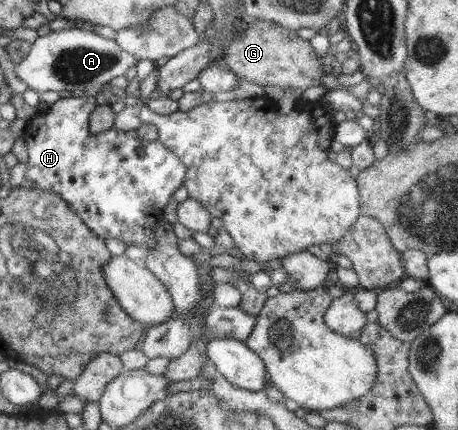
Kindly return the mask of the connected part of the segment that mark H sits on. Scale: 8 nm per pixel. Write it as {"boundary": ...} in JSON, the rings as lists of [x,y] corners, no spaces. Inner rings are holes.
{"boundary":[[[77,93],[72,97],[61,98],[55,104],[52,104],[46,114],[37,112],[33,118],[21,123],[20,131],[22,136],[27,140],[26,146],[29,154],[29,159],[27,161],[28,169],[26,170],[26,177],[23,186],[29,187],[31,185],[30,182],[34,182],[36,188],[52,191],[58,194],[58,196],[61,196],[76,211],[76,214],[78,214],[78,216],[84,221],[84,224],[99,237],[104,239],[116,237],[118,240],[125,242],[126,246],[127,244],[136,242],[140,244],[140,246],[146,246],[143,248],[146,248],[147,254],[150,254],[150,252],[156,252],[157,247],[154,226],[159,220],[159,217],[161,216],[160,213],[164,207],[168,202],[170,202],[170,200],[172,200],[172,193],[176,192],[176,189],[184,184],[186,178],[186,167],[184,166],[184,163],[158,139],[146,142],[137,137],[137,131],[110,130],[90,135],[90,132],[88,131],[90,113],[96,109],[96,106],[98,106],[96,97]]]}

